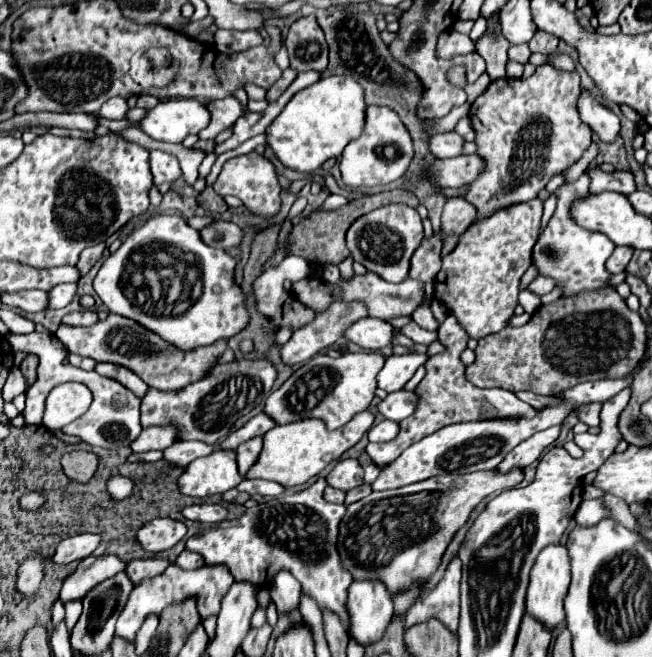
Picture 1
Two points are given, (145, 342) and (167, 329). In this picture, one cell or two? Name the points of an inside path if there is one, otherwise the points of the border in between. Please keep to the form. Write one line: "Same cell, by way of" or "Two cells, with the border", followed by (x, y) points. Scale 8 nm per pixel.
Two cells, with the border (138, 324), (149, 329), (149, 332), (157, 333), (157, 336), (162, 337), (169, 344), (173, 344), (175, 348)

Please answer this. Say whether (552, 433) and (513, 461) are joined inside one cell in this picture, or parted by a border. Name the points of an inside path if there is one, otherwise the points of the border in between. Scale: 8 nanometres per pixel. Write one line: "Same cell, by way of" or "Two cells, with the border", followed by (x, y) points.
Same cell, by way of (514, 461)

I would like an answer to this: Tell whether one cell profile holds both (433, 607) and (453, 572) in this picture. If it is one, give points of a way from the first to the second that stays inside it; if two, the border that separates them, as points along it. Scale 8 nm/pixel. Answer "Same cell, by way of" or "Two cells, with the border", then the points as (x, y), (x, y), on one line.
Same cell, by way of (440, 592)

